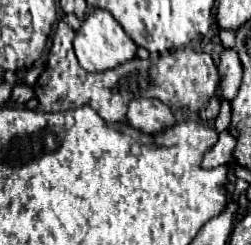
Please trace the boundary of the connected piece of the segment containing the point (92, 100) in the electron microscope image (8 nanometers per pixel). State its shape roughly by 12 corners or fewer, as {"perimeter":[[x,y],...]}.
{"perimeter":[[58,23],[34,85],[46,113],[94,107],[128,123],[156,97],[192,113],[216,95],[208,53],[176,49],[90,73]]}

